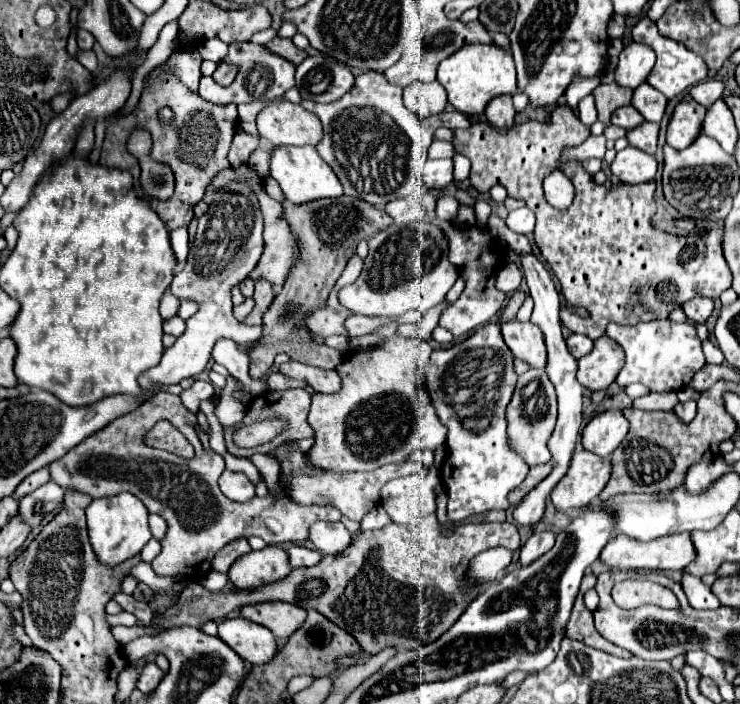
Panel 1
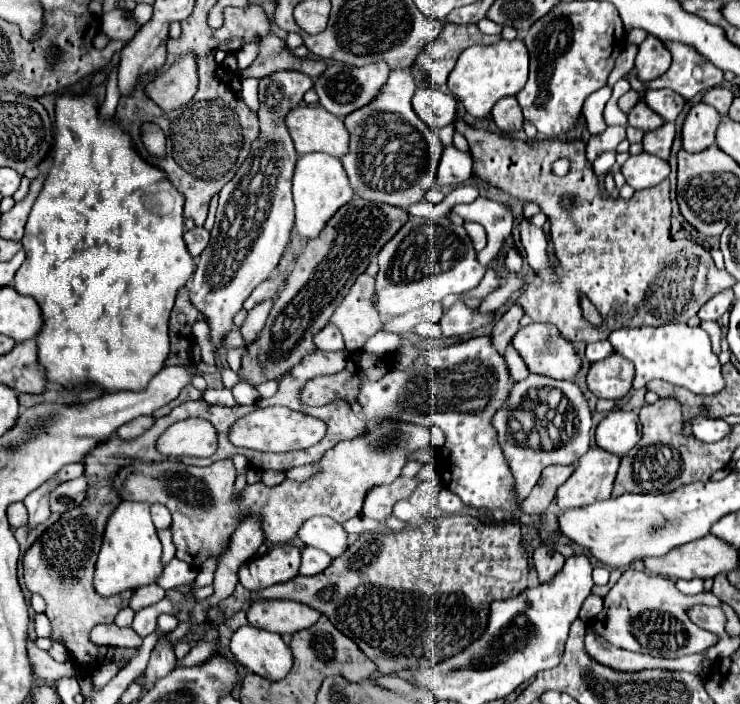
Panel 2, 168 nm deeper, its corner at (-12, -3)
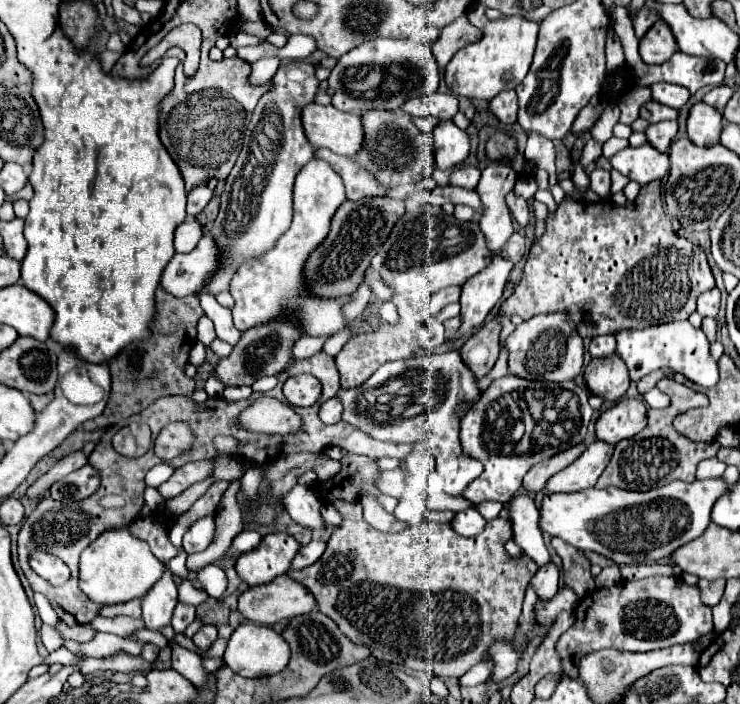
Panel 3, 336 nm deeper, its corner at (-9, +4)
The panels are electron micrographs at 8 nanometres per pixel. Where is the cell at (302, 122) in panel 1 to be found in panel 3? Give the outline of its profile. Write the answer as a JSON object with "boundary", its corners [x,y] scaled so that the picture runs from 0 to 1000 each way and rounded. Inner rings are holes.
{"boundary":[[[420,146],[409,155],[409,180],[426,212],[442,209],[455,220],[480,223],[491,206],[488,161],[466,161],[450,149]]]}

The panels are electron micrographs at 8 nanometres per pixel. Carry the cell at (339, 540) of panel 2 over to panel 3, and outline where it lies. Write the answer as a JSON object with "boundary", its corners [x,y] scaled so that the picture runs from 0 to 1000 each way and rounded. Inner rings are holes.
{"boundary":[[[401,686],[393,697],[388,697],[380,706],[380,717],[382,723],[393,732],[393,737],[409,749],[418,751],[439,751],[439,743],[431,732],[431,720],[434,720],[434,709],[431,700],[423,689],[415,686]]]}

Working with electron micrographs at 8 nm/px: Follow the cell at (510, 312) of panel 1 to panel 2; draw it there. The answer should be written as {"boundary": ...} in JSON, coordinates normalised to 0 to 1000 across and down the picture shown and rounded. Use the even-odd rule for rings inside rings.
{"boundary":[[[695,432],[695,435],[689,435],[689,438],[681,443],[681,449],[670,457],[668,472],[665,472],[665,489],[670,491],[673,500],[681,500],[684,491],[689,489],[692,477],[703,469],[703,452],[705,452],[705,449],[708,449],[705,435]]]}

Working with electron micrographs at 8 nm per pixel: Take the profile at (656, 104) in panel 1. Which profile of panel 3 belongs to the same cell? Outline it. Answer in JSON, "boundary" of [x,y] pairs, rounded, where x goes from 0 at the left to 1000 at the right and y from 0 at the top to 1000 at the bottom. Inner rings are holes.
{"boundary":[[[888,118],[888,121],[880,121],[880,129],[882,129],[882,143],[891,143],[909,155],[920,155],[934,138],[931,126],[912,118]]]}

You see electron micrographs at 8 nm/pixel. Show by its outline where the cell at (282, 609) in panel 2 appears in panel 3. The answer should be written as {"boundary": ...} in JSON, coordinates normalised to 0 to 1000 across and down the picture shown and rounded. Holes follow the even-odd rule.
{"boundary":[[[377,817],[361,831],[336,834],[323,845],[323,868],[350,888],[369,888],[426,865],[426,848],[404,825]]]}

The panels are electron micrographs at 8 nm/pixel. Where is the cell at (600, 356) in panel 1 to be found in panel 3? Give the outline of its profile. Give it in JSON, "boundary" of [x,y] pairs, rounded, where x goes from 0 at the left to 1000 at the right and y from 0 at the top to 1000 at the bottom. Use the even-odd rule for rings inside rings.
{"boundary":[[[834,504],[799,510],[791,521],[788,538],[801,561],[809,561],[820,570],[834,570],[850,553],[847,518]]]}

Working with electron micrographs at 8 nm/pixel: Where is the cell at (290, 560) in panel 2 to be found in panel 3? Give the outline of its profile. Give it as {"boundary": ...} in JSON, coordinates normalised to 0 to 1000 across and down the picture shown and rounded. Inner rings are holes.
{"boundary":[[[361,757],[345,780],[323,788],[318,811],[336,834],[358,831],[391,811],[404,777],[391,757]]]}

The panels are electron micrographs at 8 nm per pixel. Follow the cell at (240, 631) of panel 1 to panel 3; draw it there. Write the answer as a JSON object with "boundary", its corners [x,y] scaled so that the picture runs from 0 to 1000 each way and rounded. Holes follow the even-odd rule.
{"boundary":[[[328,885],[315,896],[315,902],[312,902],[309,913],[307,913],[301,939],[304,939],[307,947],[312,947],[326,962],[345,964],[345,962],[361,962],[361,959],[377,956],[391,942],[391,933],[393,933],[391,916],[366,891],[345,888],[345,885]]]}

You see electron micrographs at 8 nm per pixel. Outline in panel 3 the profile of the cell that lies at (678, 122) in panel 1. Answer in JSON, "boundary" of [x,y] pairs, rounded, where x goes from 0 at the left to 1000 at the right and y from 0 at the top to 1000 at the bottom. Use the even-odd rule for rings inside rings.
{"boundary":[[[939,146],[931,158],[931,169],[928,169],[928,189],[931,197],[945,206],[945,209],[961,209],[966,203],[972,203],[972,192],[974,192],[974,178],[977,163],[958,152],[955,146]]]}

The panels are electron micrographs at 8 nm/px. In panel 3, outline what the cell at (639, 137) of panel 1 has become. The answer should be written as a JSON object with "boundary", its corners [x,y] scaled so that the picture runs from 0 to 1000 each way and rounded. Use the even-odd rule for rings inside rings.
{"boundary":[[[896,172],[896,175],[882,175],[877,178],[877,183],[872,186],[874,200],[893,217],[901,217],[904,203],[912,197],[915,192],[915,172]]]}

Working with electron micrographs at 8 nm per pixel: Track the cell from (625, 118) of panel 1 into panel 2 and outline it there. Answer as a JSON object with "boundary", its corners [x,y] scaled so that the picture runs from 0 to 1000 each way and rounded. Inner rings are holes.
{"boundary":[[[862,145],[851,159],[849,159],[849,179],[854,182],[862,182],[868,188],[876,188],[876,185],[886,185],[897,176],[897,170],[881,159],[873,145]]]}

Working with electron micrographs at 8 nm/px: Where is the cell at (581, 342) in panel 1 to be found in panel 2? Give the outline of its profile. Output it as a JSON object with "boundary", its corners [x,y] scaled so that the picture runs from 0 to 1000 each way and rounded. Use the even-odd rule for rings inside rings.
{"boundary":[[[808,483],[808,486],[800,486],[800,489],[792,491],[792,509],[797,514],[808,514],[808,511],[824,506],[827,500],[830,500],[830,494],[822,483]]]}

